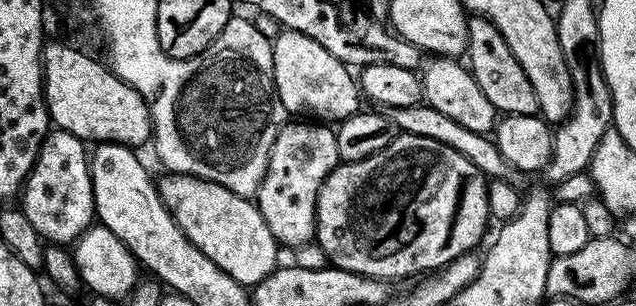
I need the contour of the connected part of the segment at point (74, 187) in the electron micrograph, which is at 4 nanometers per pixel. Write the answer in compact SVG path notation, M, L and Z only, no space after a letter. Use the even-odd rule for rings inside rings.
M54 129L46 134L31 172L19 195L20 209L35 224L42 239L49 244L72 244L95 222L95 196L90 170L90 151L71 132Z

